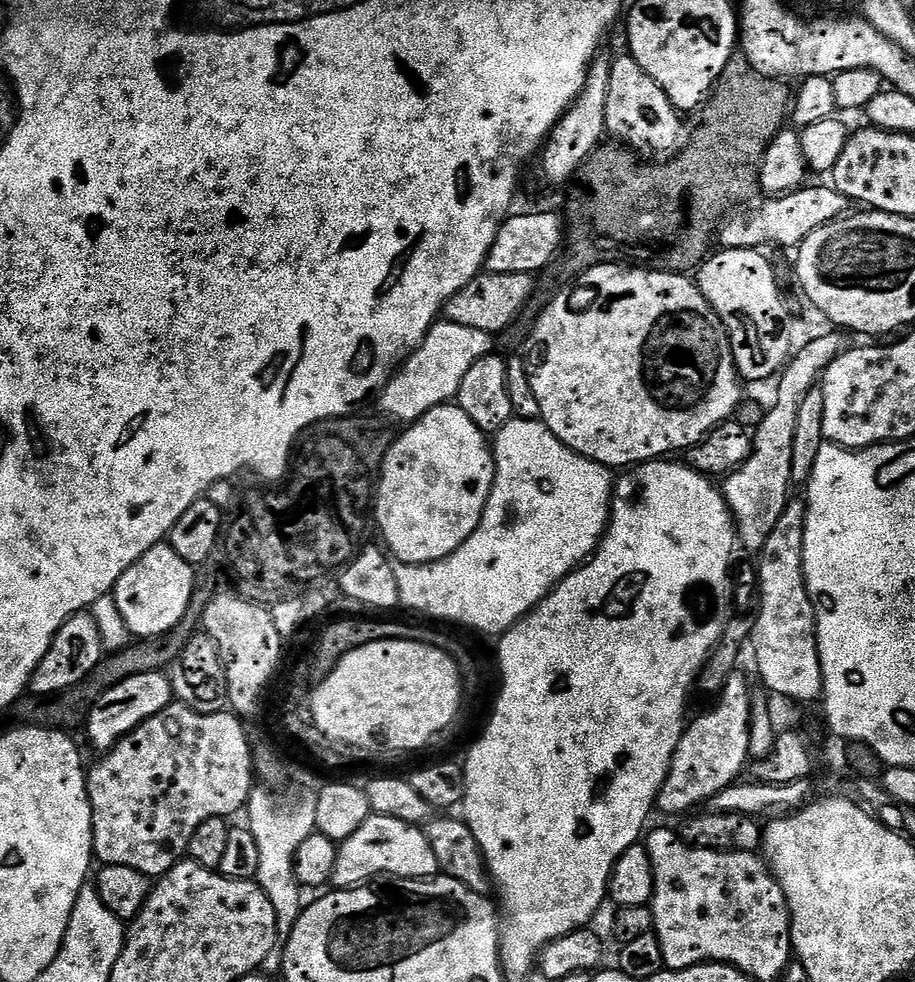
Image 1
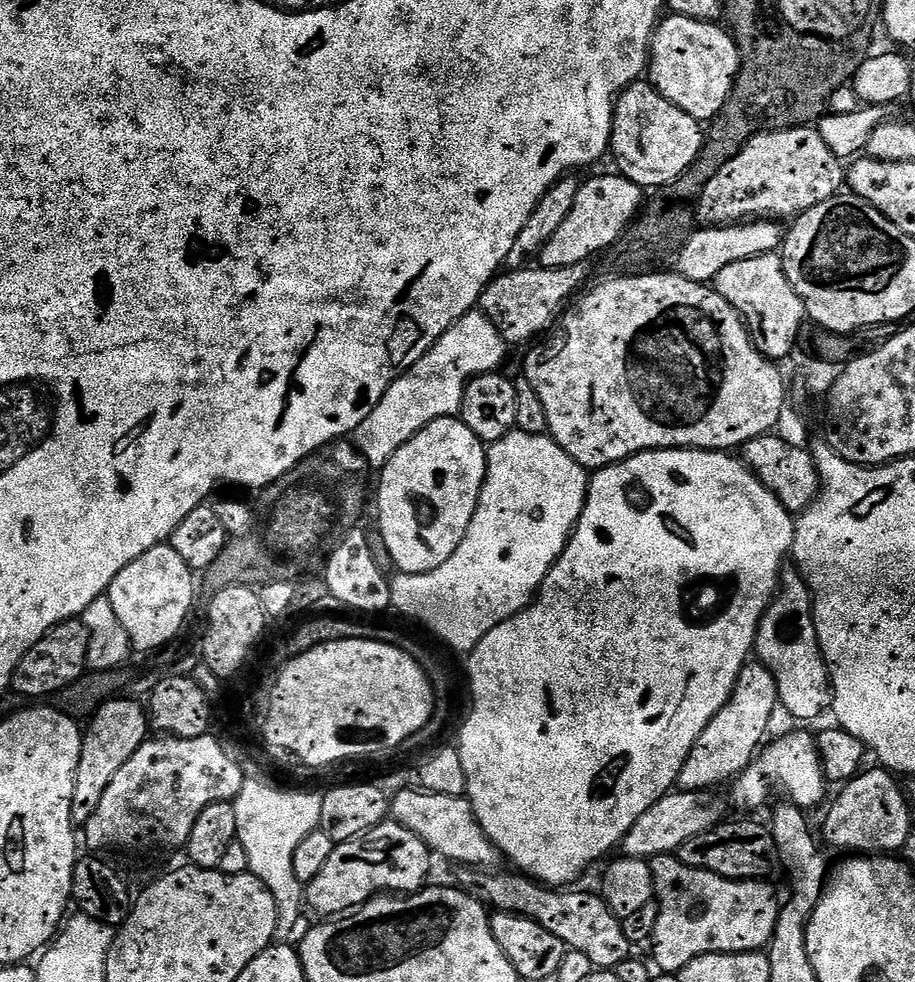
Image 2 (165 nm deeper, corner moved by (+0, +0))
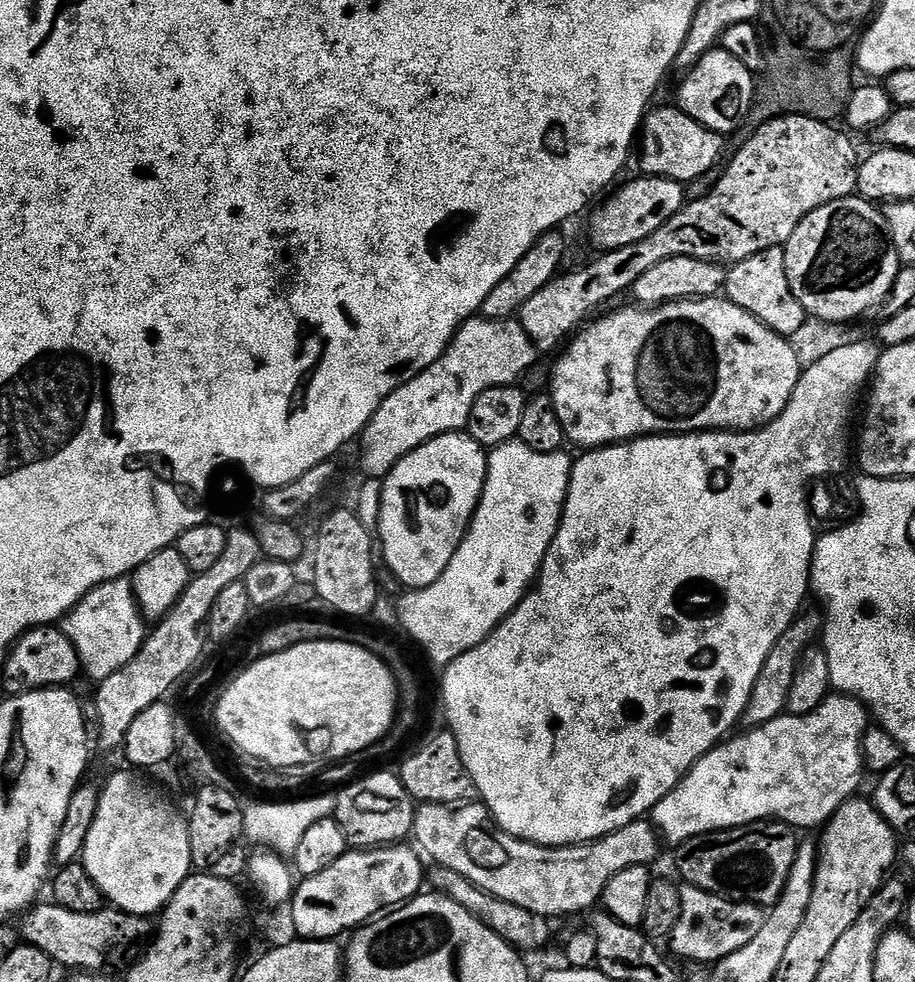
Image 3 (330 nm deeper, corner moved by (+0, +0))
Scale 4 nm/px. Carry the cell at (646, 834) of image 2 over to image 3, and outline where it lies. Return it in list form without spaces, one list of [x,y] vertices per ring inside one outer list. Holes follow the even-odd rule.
[[[480,802],[459,806],[420,804],[412,831],[419,851],[429,861],[436,860],[432,862],[470,878],[482,890],[514,902],[522,910],[549,918],[595,909],[618,870],[639,864],[652,866],[662,849],[662,837],[648,818],[630,822],[630,826],[622,826],[622,830],[614,830],[591,844],[568,844],[564,848],[531,844],[497,828]]]

